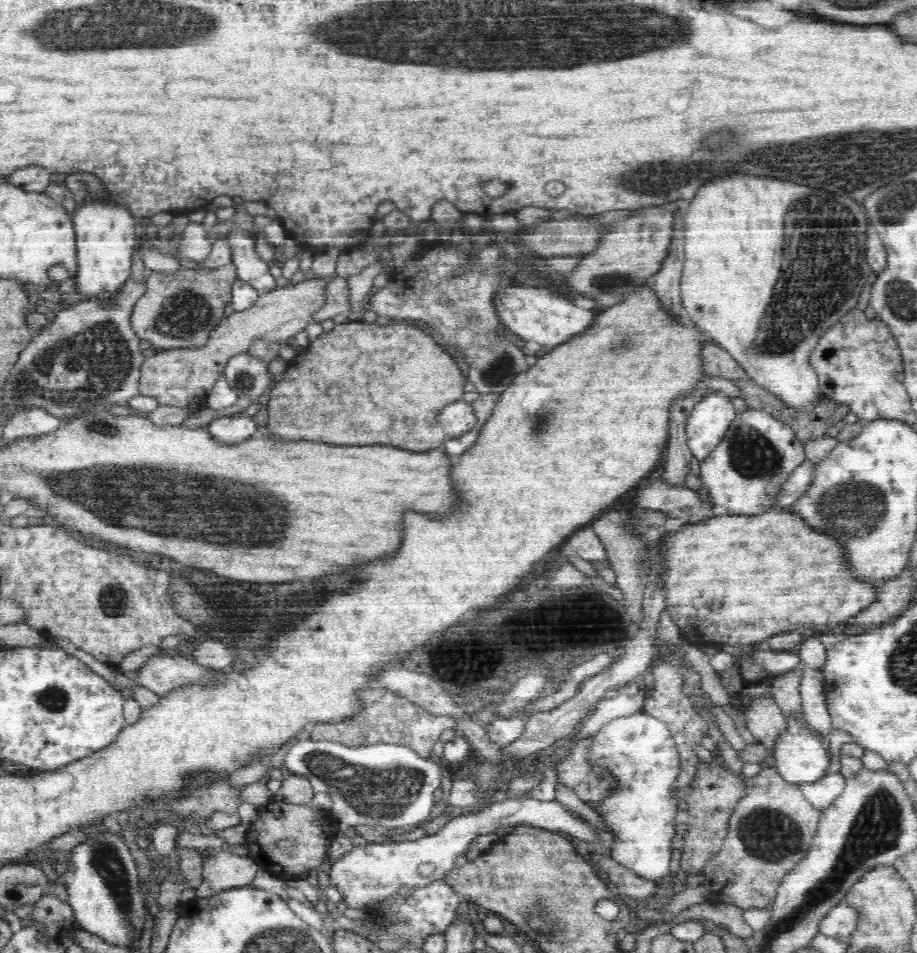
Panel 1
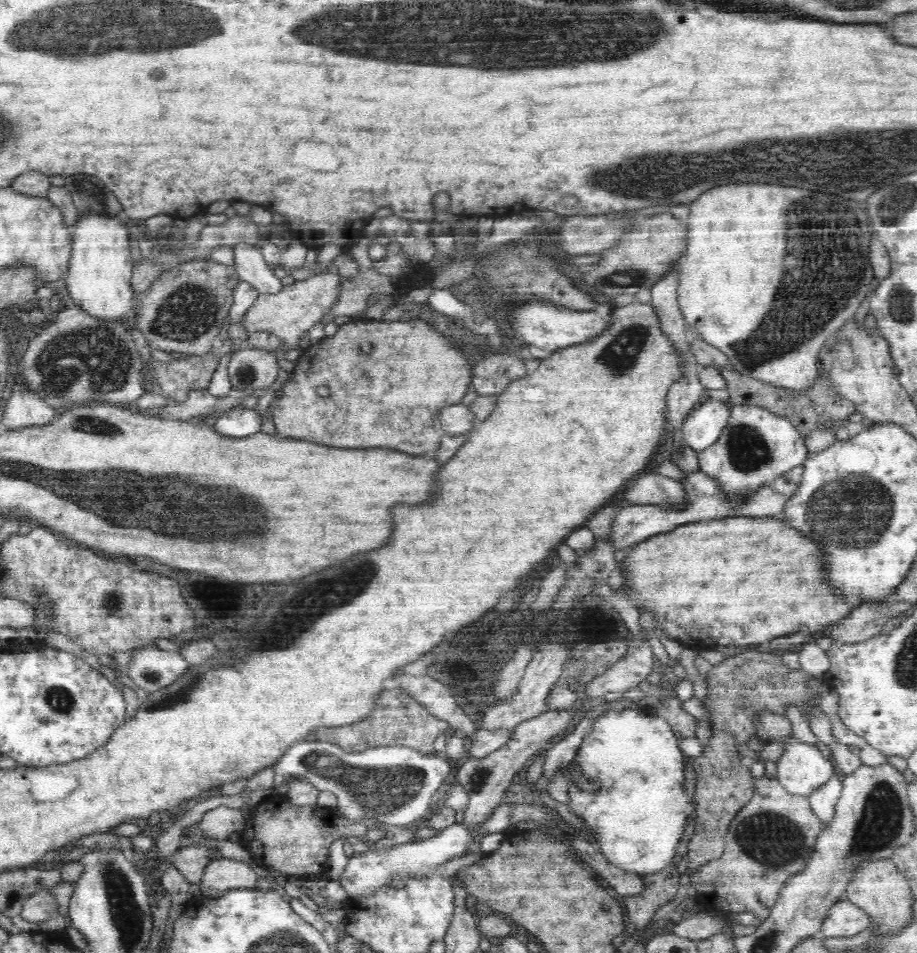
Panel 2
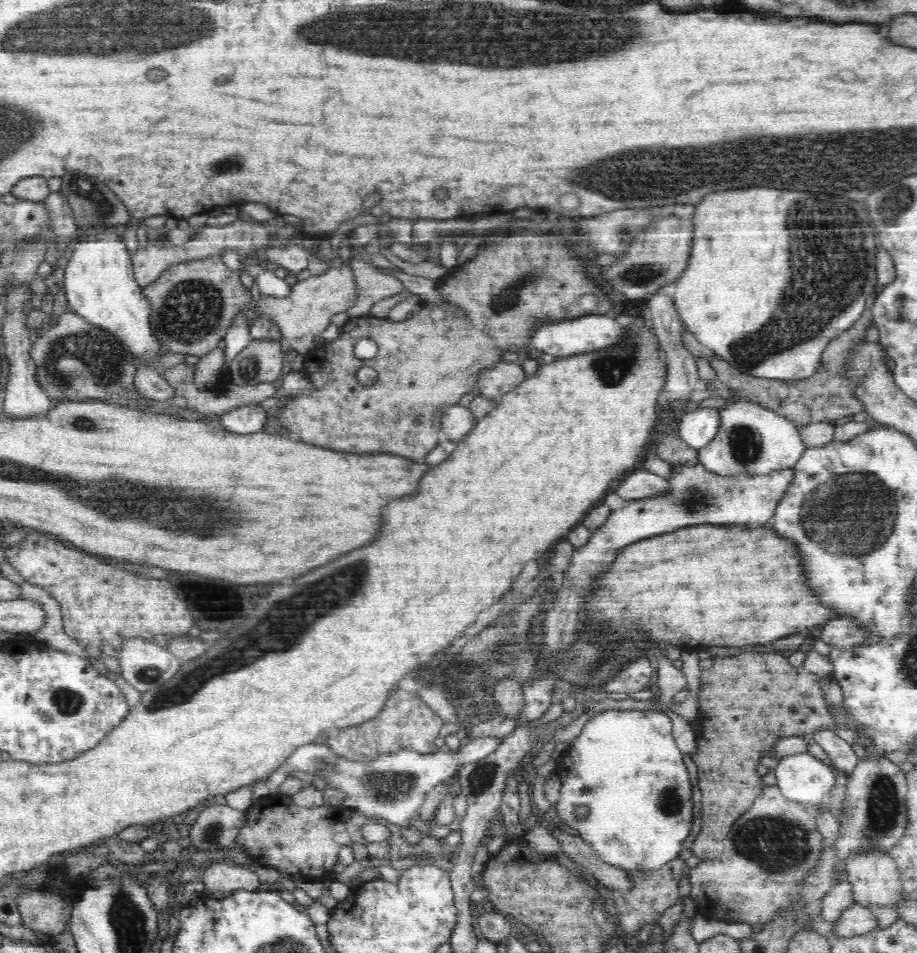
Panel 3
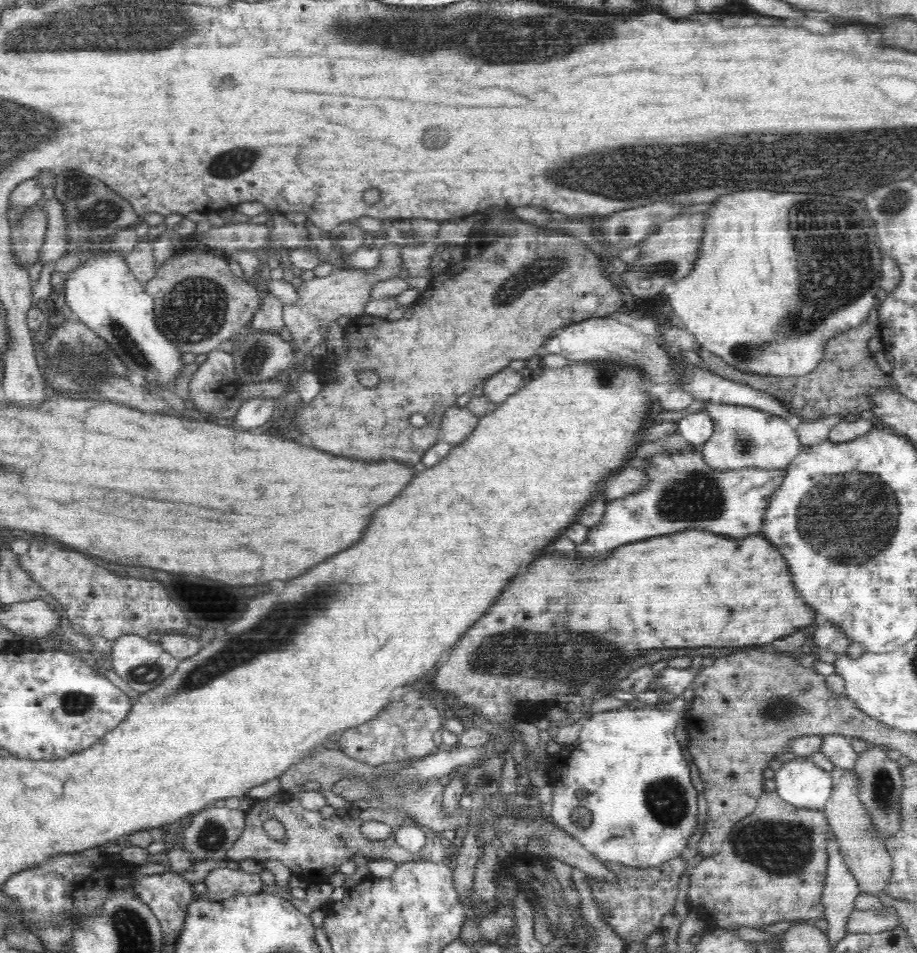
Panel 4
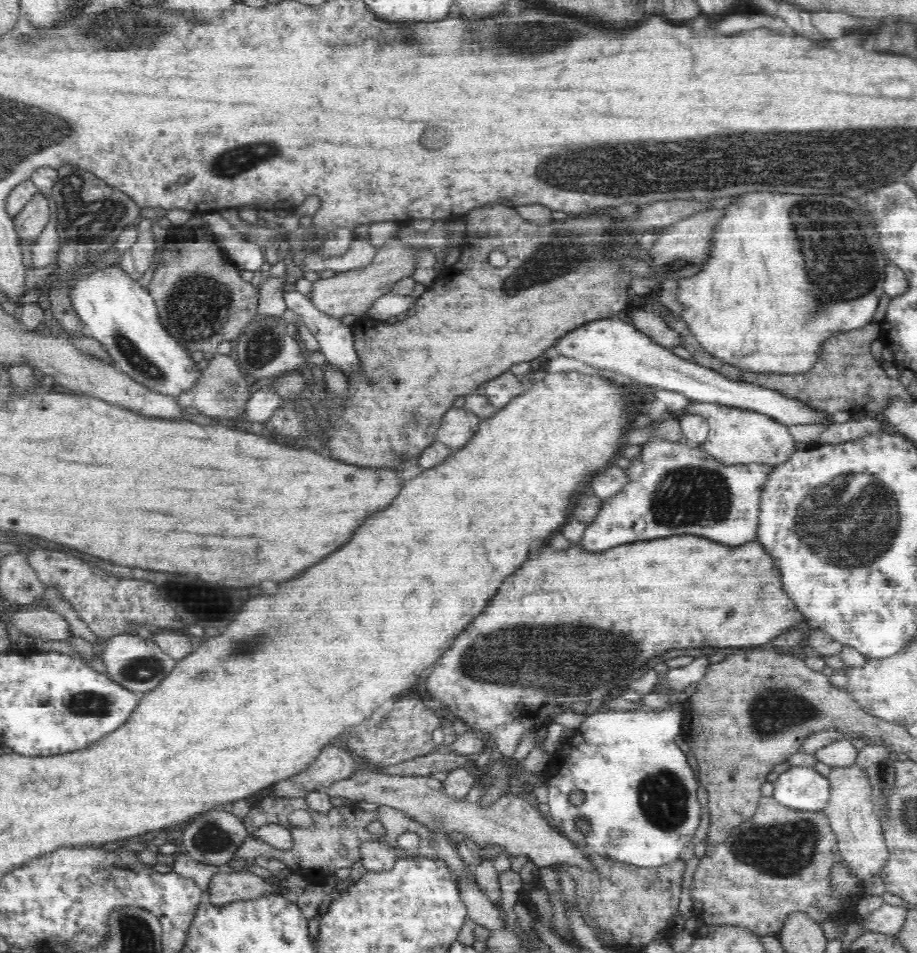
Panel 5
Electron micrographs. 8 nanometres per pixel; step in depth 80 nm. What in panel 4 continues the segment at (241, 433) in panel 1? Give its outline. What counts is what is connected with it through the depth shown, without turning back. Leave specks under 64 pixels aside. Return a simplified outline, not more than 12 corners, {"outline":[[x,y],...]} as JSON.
{"outline":[[250,398],[239,406],[232,426],[262,430],[273,399]]}

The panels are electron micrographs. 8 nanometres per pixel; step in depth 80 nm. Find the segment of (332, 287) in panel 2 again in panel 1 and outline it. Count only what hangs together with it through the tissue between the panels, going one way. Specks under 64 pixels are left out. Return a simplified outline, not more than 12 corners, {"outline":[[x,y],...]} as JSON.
{"outline":[[330,278],[261,293],[204,347],[145,357],[141,395],[205,400],[254,342],[292,343]]}

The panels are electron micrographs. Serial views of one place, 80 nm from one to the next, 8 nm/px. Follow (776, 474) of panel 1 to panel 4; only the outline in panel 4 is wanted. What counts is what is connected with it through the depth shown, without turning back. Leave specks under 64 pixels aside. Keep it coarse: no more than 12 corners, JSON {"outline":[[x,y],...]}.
{"outline":[[707,403],[710,468],[784,469],[803,449],[795,423]]}

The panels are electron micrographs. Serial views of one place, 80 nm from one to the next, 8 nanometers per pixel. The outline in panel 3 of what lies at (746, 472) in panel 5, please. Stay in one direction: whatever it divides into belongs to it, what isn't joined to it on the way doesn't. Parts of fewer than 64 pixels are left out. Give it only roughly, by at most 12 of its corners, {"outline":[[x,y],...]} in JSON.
{"outline":[[674,466],[670,490],[611,510],[575,549],[546,644],[574,632],[594,572],[622,548],[696,524],[764,526],[793,468]]}

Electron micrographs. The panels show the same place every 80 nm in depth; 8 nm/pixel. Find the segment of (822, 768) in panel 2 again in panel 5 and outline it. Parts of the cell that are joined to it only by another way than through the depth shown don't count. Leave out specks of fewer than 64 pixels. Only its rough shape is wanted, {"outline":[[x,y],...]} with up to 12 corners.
{"outline":[[814,767],[778,775],[774,799],[796,811],[822,811],[830,781]]}

